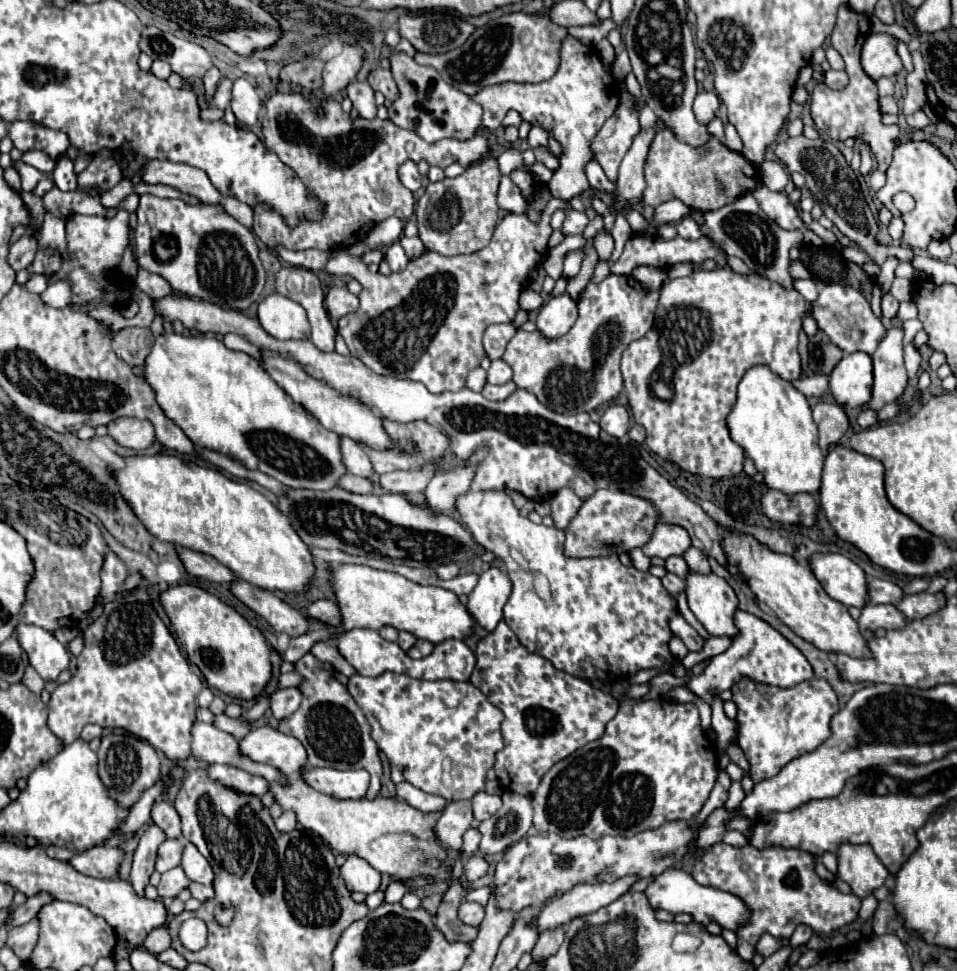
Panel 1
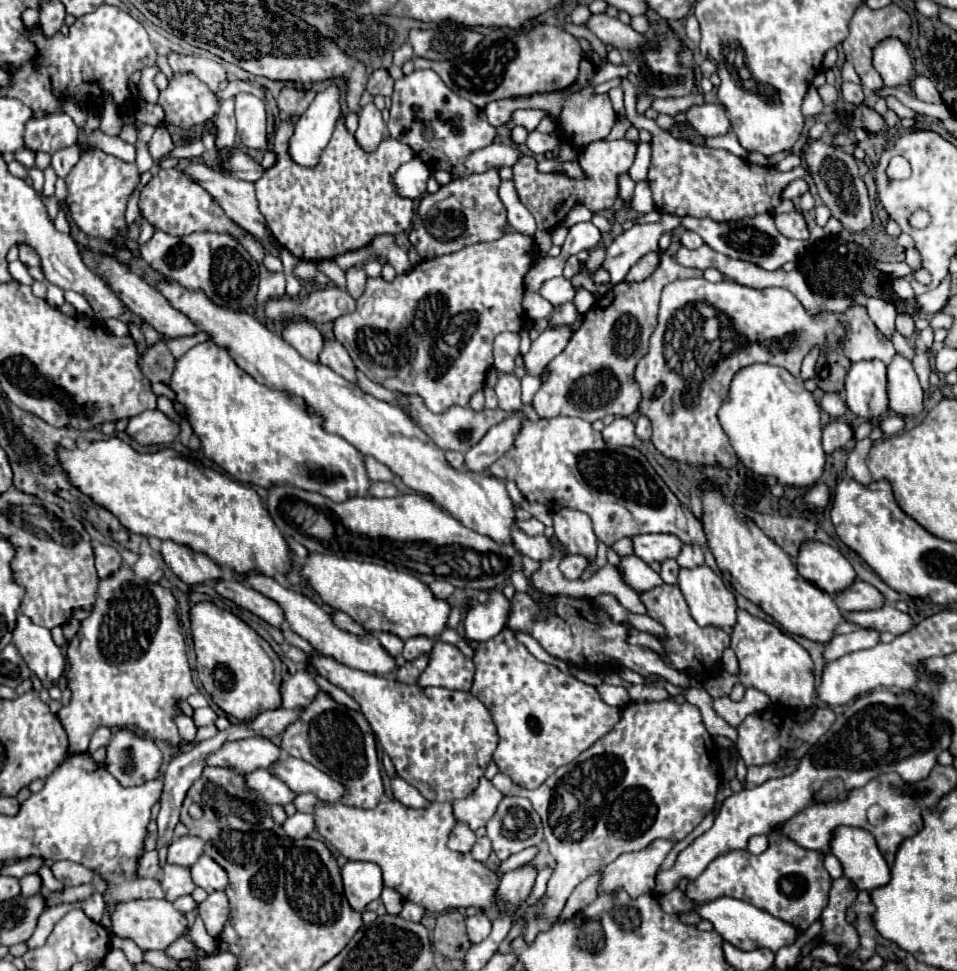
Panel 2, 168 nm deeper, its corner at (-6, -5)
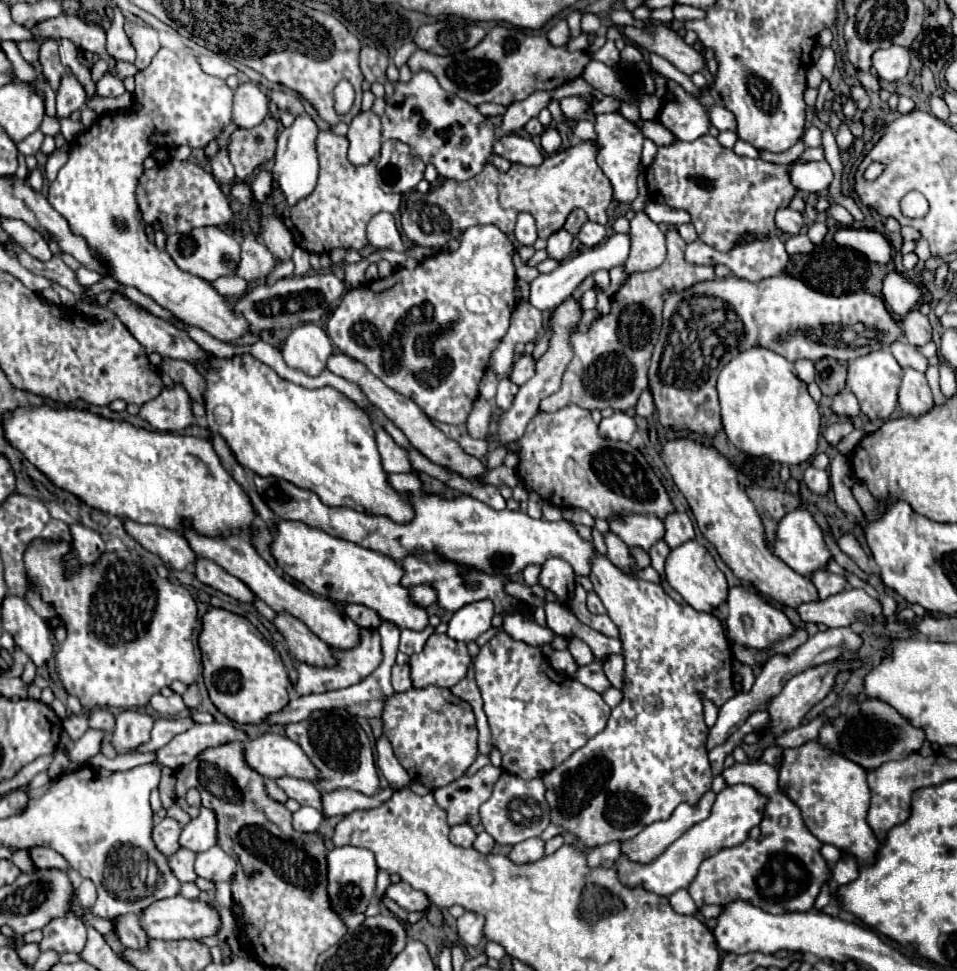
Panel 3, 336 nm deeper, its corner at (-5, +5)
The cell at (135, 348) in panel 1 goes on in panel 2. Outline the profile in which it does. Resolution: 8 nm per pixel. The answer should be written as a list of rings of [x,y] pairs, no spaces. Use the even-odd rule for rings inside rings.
[[[156,342],[152,348],[146,348],[146,354],[140,358],[140,368],[152,382],[168,384],[174,372],[174,362],[176,358],[168,346],[164,342]]]

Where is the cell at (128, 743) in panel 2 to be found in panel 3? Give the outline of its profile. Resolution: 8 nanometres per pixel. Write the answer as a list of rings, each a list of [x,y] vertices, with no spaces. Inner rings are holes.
[[[123,710],[117,716],[117,724],[111,736],[111,744],[119,754],[133,754],[137,748],[151,738],[155,720],[139,710]]]

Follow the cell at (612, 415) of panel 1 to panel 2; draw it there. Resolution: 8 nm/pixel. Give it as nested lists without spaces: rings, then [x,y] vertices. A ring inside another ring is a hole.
[[[616,418],[602,430],[602,436],[608,446],[632,446],[636,442],[634,424],[628,418]]]

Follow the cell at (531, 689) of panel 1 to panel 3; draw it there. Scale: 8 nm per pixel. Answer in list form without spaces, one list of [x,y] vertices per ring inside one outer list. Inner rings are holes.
[[[505,630],[497,632],[485,646],[481,646],[479,654],[473,658],[473,666],[475,680],[483,696],[493,746],[503,754],[503,770],[509,774],[533,780],[567,760],[577,748],[585,746],[591,736],[595,736],[607,726],[611,708],[603,702],[601,694],[583,686],[579,680],[557,672],[549,664],[547,656],[539,652],[539,648],[513,640]]]

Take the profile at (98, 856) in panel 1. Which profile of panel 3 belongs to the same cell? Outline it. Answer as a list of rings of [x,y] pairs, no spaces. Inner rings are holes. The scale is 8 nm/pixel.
[[[31,848],[31,858],[39,870],[57,868],[61,872],[69,872],[67,860],[59,852],[53,852],[51,848]]]

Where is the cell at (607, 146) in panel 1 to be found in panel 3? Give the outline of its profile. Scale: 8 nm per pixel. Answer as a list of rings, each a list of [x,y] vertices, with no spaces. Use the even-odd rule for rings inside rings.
[[[579,142],[567,150],[551,154],[551,160],[545,158],[541,166],[511,164],[511,170],[505,174],[487,162],[477,176],[465,182],[443,180],[427,194],[417,190],[411,192],[401,214],[401,228],[405,236],[417,246],[441,250],[449,240],[457,238],[457,234],[475,224],[493,224],[499,226],[505,234],[511,234],[515,228],[517,212],[533,214],[541,238],[549,238],[553,232],[563,228],[565,218],[575,208],[583,208],[589,220],[605,224],[605,210],[611,204],[613,188],[597,164],[597,152],[597,142]]]

